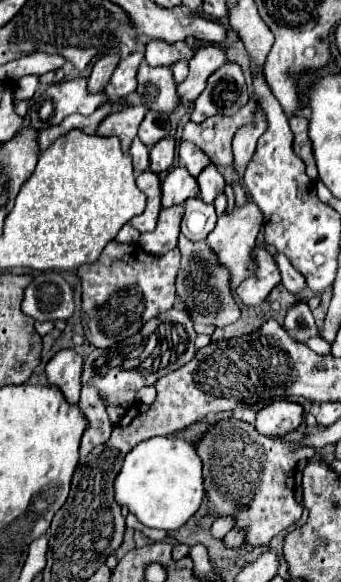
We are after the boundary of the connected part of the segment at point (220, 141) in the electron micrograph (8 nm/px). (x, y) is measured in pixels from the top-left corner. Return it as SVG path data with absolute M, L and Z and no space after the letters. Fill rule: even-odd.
M249 100L233 116L209 116L201 124L187 122L183 128L183 140L199 146L215 166L231 166L233 136L241 126L253 124L255 112L257 112L257 102Z

